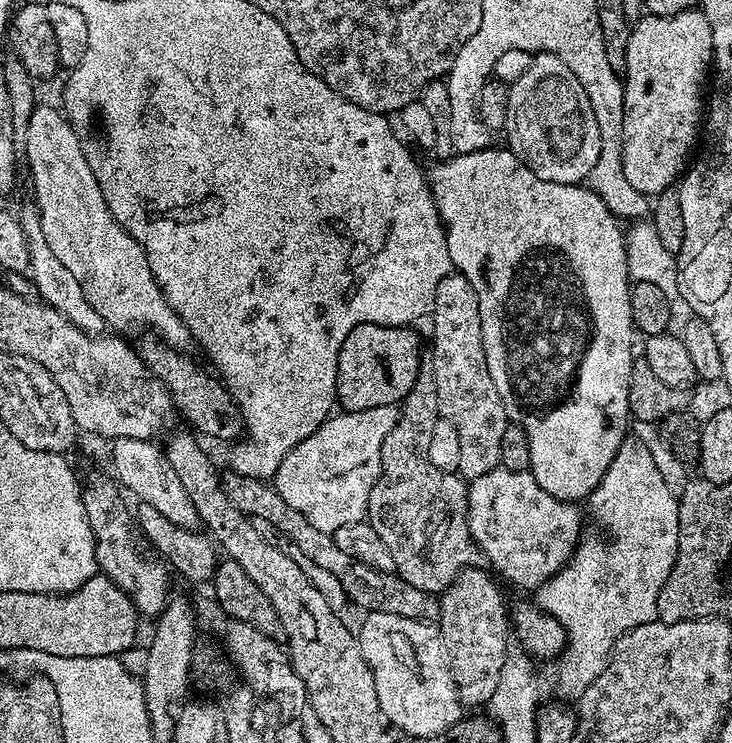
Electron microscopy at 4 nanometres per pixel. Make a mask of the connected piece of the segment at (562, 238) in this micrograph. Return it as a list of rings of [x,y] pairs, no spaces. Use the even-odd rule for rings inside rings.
[[[491,146],[480,150],[474,150],[472,153],[453,154],[447,158],[441,159],[440,164],[436,164],[431,169],[427,169],[429,185],[432,189],[432,196],[436,199],[436,208],[440,212],[440,221],[444,224],[444,233],[446,234],[446,246],[450,250],[450,258],[452,259],[452,267],[459,275],[468,279],[470,286],[474,286],[474,294],[478,294],[478,314],[482,318],[482,346],[486,350],[486,366],[490,370],[490,378],[494,378],[494,387],[498,389],[498,398],[502,398],[502,406],[506,410],[509,421],[518,426],[522,426],[522,430],[526,430],[526,439],[530,442],[530,471],[532,477],[538,482],[538,486],[542,486],[542,490],[546,490],[546,494],[550,494],[559,500],[567,500],[569,502],[584,502],[591,496],[592,491],[598,486],[598,482],[602,482],[602,474],[606,474],[606,470],[610,466],[610,462],[614,462],[614,454],[618,454],[618,446],[622,446],[622,442],[629,435],[628,420],[630,421],[630,413],[628,409],[628,387],[630,386],[631,368],[634,361],[634,353],[632,354],[632,336],[634,337],[634,329],[632,326],[632,315],[630,314],[630,279],[627,270],[627,250],[625,248],[625,233],[620,232],[622,227],[621,221],[606,206],[606,202],[602,202],[602,198],[598,198],[598,194],[594,194],[594,190],[584,184],[559,184],[558,182],[546,182],[542,178],[538,178],[538,174],[534,174],[534,170],[530,170],[517,156],[512,153],[511,148],[507,146]]]

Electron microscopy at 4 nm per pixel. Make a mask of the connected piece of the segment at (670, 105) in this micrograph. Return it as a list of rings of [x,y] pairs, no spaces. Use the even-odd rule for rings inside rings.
[[[703,11],[679,12],[673,16],[648,14],[631,25],[629,45],[626,47],[626,66],[622,73],[622,170],[626,170],[630,186],[634,186],[634,190],[638,190],[643,196],[655,198],[659,192],[673,187],[681,179],[702,132],[702,117],[706,112],[704,83],[707,80],[709,83],[713,64],[712,31]]]

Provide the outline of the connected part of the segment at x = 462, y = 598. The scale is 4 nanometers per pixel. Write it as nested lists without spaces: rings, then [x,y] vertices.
[[[466,568],[452,579],[452,585],[439,593],[440,619],[438,627],[440,637],[444,639],[444,648],[448,652],[448,665],[452,667],[452,677],[460,695],[460,703],[476,710],[487,705],[488,699],[498,690],[498,678],[502,674],[505,656],[509,655],[508,636],[510,640],[510,612],[504,609],[504,596],[500,588],[487,576],[484,568]]]

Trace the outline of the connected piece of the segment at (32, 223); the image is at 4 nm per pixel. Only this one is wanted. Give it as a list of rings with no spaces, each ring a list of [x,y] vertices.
[[[28,206],[28,208],[22,209],[21,212],[18,212],[18,219],[28,243],[26,276],[27,279],[32,279],[32,284],[36,287],[35,295],[54,310],[58,310],[58,314],[65,316],[74,326],[78,326],[78,330],[93,334],[103,333],[106,325],[102,314],[98,314],[98,310],[94,310],[94,306],[90,306],[90,302],[86,302],[86,294],[82,294],[82,286],[78,286],[74,274],[70,274],[70,270],[66,270],[66,266],[62,266],[62,262],[58,262],[58,258],[54,258],[50,246],[46,243],[46,238],[42,235],[40,215],[36,212],[35,207]]]

